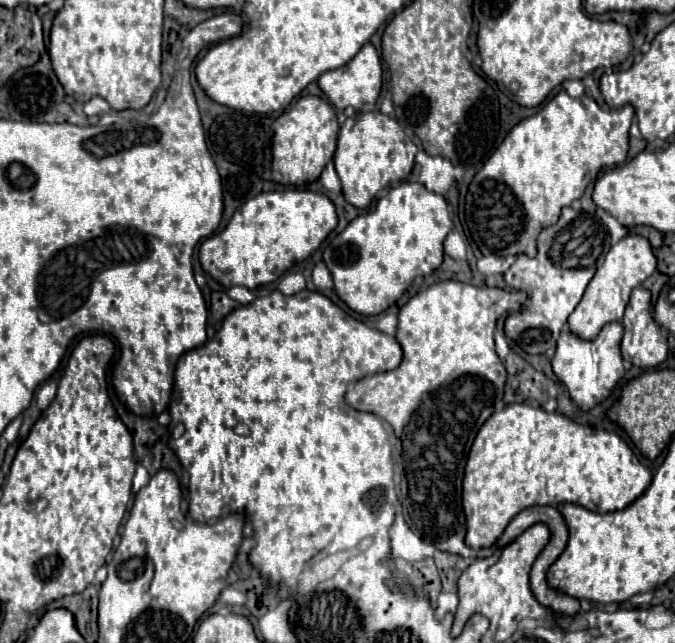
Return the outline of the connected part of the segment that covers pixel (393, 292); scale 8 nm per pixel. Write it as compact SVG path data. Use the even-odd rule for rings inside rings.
M418 182L392 188L370 212L356 216L324 252L338 298L358 314L384 312L416 276L428 276L440 268L444 258L442 242L450 230L452 220L444 196L426 190Z

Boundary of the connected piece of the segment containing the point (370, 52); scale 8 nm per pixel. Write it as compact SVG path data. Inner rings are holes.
M370 42L364 44L362 50L346 66L324 72L318 78L318 86L322 88L329 103L338 110L344 110L348 106L352 106L354 110L360 110L364 104L374 104L382 88L382 64L380 64L376 48Z

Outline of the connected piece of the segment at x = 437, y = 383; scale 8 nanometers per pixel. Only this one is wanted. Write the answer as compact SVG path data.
M456 280L438 282L424 292L418 292L398 312L396 340L404 350L402 364L396 370L358 380L346 392L346 400L352 408L372 412L392 424L396 438L400 440L400 456L408 478L410 502L414 508L412 522L416 522L424 540L430 536L438 550L460 554L462 558L486 558L510 544L512 538L520 536L526 528L539 522L546 524L552 538L532 566L530 587L542 606L557 614L573 616L580 612L578 599L551 588L546 579L548 568L568 542L566 522L556 508L532 506L522 510L514 518L516 522L506 526L504 534L491 548L474 550L464 544L462 476L468 450L480 426L496 410L496 400L502 396L507 379L504 364L494 350L496 320L501 314L519 311L526 298L520 290L470 286Z

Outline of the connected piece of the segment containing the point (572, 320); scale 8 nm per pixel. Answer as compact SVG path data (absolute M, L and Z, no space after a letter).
M636 234L622 238L618 244L614 244L610 248L604 264L596 270L594 278L586 286L586 292L584 292L580 304L570 314L570 318L568 318L570 332L576 334L578 338L594 340L606 324L620 322L632 288L640 286L654 270L656 270L656 256L654 256L648 240L644 240L642 236L636 236Z

